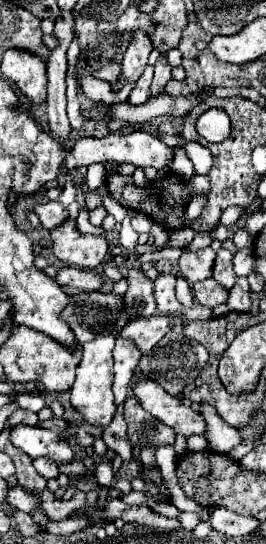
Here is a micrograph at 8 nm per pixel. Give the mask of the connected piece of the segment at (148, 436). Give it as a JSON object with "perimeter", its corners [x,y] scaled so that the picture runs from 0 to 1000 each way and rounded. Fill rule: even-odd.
{"perimeter":[[[504,730],[466,741],[466,767],[481,774],[481,811],[504,825],[602,825],[609,818],[654,818],[662,792],[564,767]]]}

